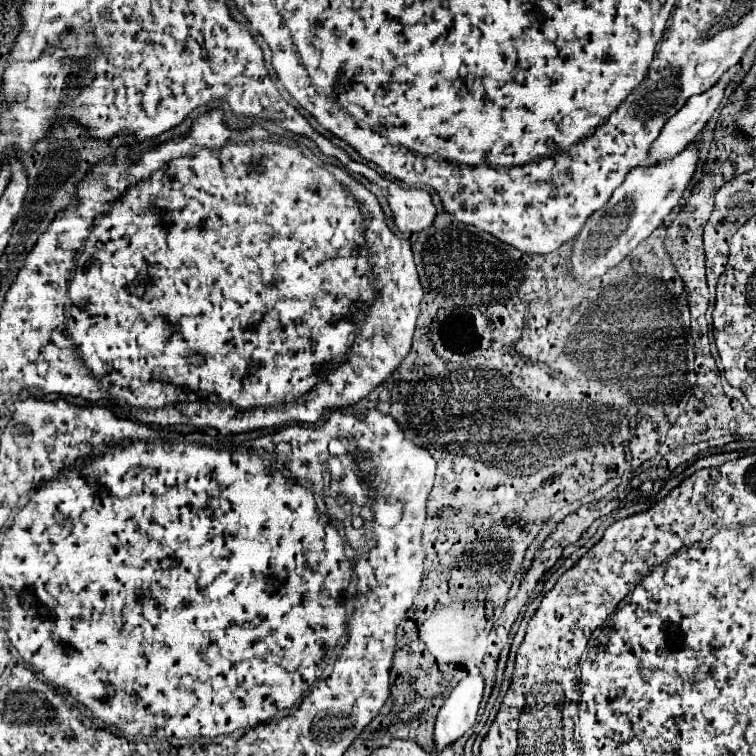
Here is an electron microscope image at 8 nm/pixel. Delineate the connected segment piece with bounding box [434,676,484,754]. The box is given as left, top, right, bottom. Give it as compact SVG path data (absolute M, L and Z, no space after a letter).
M468 676L460 680L458 686L452 690L450 698L444 702L436 718L434 730L436 754L440 754L446 746L452 746L474 726L482 692L484 692L482 676Z

